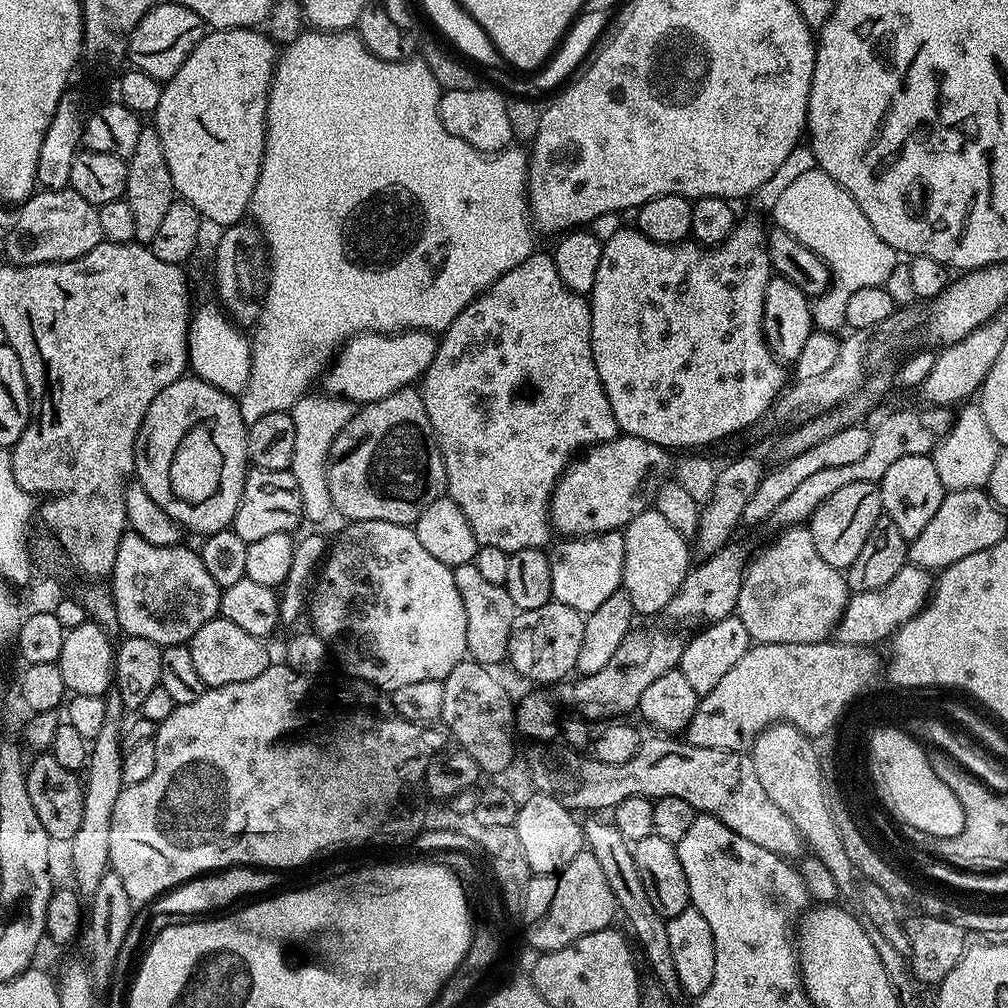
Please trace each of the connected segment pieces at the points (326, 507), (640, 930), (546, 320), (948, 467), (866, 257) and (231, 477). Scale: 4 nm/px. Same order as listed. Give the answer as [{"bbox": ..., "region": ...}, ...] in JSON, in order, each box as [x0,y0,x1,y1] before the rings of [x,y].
[{"bbox":[290,395,358,525],"region":[[[319,395],[304,396],[290,410],[294,418],[294,458],[290,471],[298,482],[298,494],[302,494],[304,519],[309,525],[320,524],[328,515],[333,515],[330,486],[326,482],[328,451],[334,438],[338,438],[342,426],[346,426],[346,422],[350,422],[352,415],[358,411],[357,405],[343,396]]]},{"bbox":[583,818,681,998],"region":[[[588,818],[583,821],[584,843],[587,851],[598,858],[602,865],[602,871],[606,873],[606,882],[610,882],[610,890],[614,890],[616,907],[619,915],[624,916],[626,923],[632,927],[632,932],[636,935],[636,940],[640,943],[638,952],[644,955],[646,963],[652,967],[651,976],[655,983],[662,986],[662,990],[670,998],[681,995],[680,983],[678,982],[678,972],[674,970],[674,956],[670,954],[670,936],[668,934],[668,920],[658,910],[654,910],[646,890],[642,887],[642,878],[638,878],[638,866],[634,866],[632,849],[628,841],[618,834],[615,824],[604,818]]]},{"bbox":[423,250,621,554],"region":[[[540,250],[533,251],[531,256],[514,266],[514,270],[506,270],[502,278],[498,278],[485,292],[468,303],[466,310],[462,310],[462,314],[458,314],[458,318],[450,322],[450,326],[439,337],[434,362],[430,362],[430,366],[424,371],[423,384],[426,414],[430,414],[430,426],[434,426],[436,441],[440,444],[440,453],[446,466],[447,499],[456,503],[462,514],[466,514],[466,522],[470,522],[470,530],[474,530],[477,545],[495,546],[509,554],[527,548],[544,548],[549,543],[548,503],[552,501],[552,492],[560,475],[581,450],[587,450],[594,444],[610,442],[615,436],[621,435],[618,422],[610,410],[606,390],[594,366],[592,309],[589,301],[568,289],[566,282],[558,278],[558,266],[554,266],[551,255],[544,253],[543,256]]]},{"bbox":[930,402,1001,492],"region":[[[968,402],[955,413],[952,427],[936,443],[936,448],[930,455],[934,462],[934,470],[938,470],[938,478],[942,478],[942,486],[945,490],[953,492],[984,488],[994,470],[994,462],[1000,449],[1001,445],[997,444],[994,434],[990,434],[990,426],[986,426],[986,418],[979,403]]]},{"bbox":[770,166,898,330],"region":[[[818,166],[802,174],[778,197],[778,202],[770,209],[775,227],[786,230],[802,246],[810,246],[818,258],[828,264],[828,273],[832,275],[832,283],[827,292],[815,301],[812,319],[820,330],[840,330],[845,327],[846,302],[850,294],[863,290],[865,286],[884,286],[889,282],[892,271],[896,268],[898,254],[870,226],[866,214],[862,214],[862,206],[854,202],[854,198],[830,174],[826,174]]]},{"bbox":[134,374,249,537],"region":[[[188,374],[181,379],[175,380],[170,386],[166,386],[166,390],[162,390],[158,394],[158,398],[154,398],[154,402],[150,402],[150,406],[146,410],[146,418],[140,427],[140,437],[136,439],[136,470],[134,476],[140,485],[144,487],[146,494],[150,494],[150,498],[154,498],[154,502],[158,502],[158,506],[162,506],[162,510],[166,510],[166,514],[170,514],[170,518],[174,518],[174,522],[178,522],[181,529],[188,531],[189,528],[190,531],[200,532],[199,535],[205,537],[209,536],[211,532],[217,532],[229,527],[240,505],[242,490],[244,489],[244,478],[249,471],[248,425],[244,423],[239,403],[229,393],[210,386],[204,380],[197,380],[195,375]]]}]

